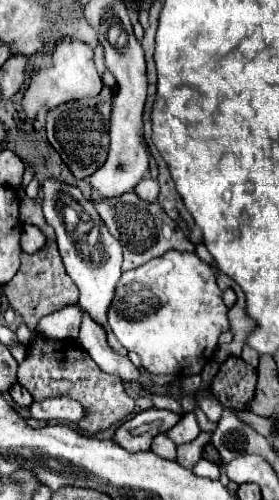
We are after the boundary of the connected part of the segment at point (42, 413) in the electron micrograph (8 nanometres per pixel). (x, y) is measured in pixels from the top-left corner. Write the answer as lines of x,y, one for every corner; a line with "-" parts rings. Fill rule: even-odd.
56,397
56,399
44,399
42,403
30,405
30,417
36,421
68,421
76,423
84,415
84,409
78,401
70,401
68,397

